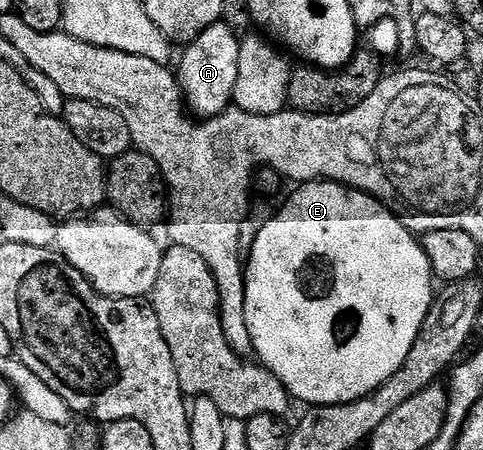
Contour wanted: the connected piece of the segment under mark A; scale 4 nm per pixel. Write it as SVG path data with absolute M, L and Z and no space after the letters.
M217 23L202 31L185 49L178 68L180 91L187 108L197 118L217 117L233 104L234 83L238 83L238 51L241 38L230 27Z

